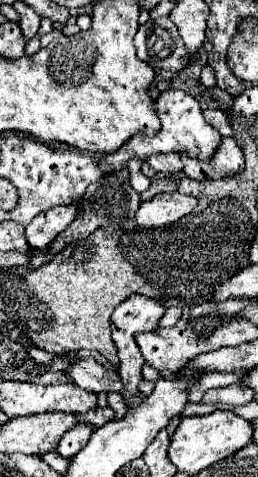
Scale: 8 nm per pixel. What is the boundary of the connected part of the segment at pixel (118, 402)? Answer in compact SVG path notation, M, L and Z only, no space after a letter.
M110 393L108 395L108 407L114 409L116 413L116 419L124 417L128 413L128 405L126 405L126 399L120 395L120 393Z

